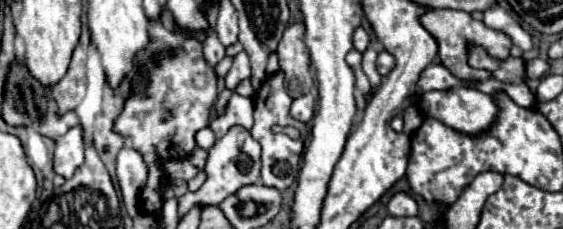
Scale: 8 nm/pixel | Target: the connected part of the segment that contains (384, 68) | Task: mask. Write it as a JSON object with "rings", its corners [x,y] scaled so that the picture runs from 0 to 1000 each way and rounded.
{"rings":[[[677,227],[673,236],[673,253],[670,253],[670,306],[673,306],[673,323],[677,332],[687,332],[694,306],[698,306],[698,288],[702,288],[702,253],[691,236],[691,227]]]}

